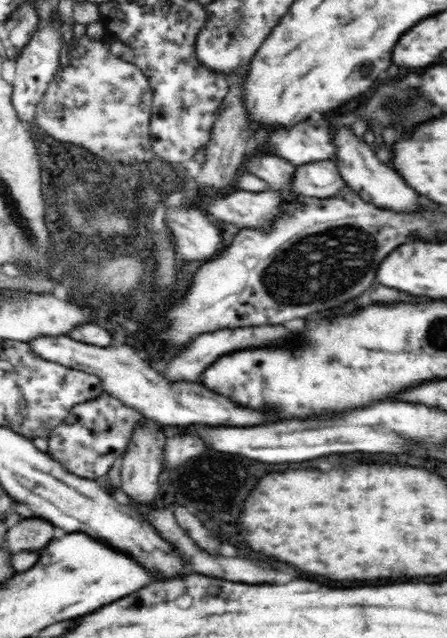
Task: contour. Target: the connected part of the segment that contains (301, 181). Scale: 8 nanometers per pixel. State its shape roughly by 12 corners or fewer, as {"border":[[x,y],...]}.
{"border":[[335,160],[294,168],[295,195],[331,197],[341,184]]}

